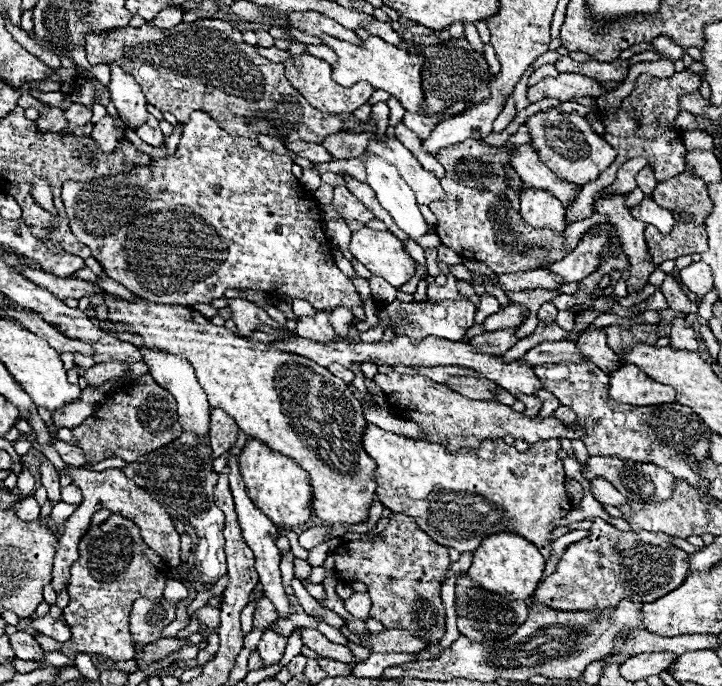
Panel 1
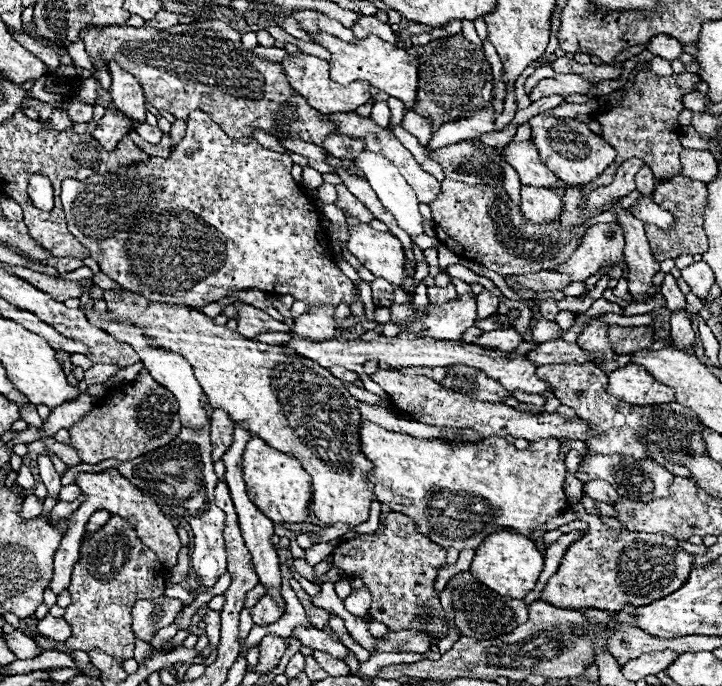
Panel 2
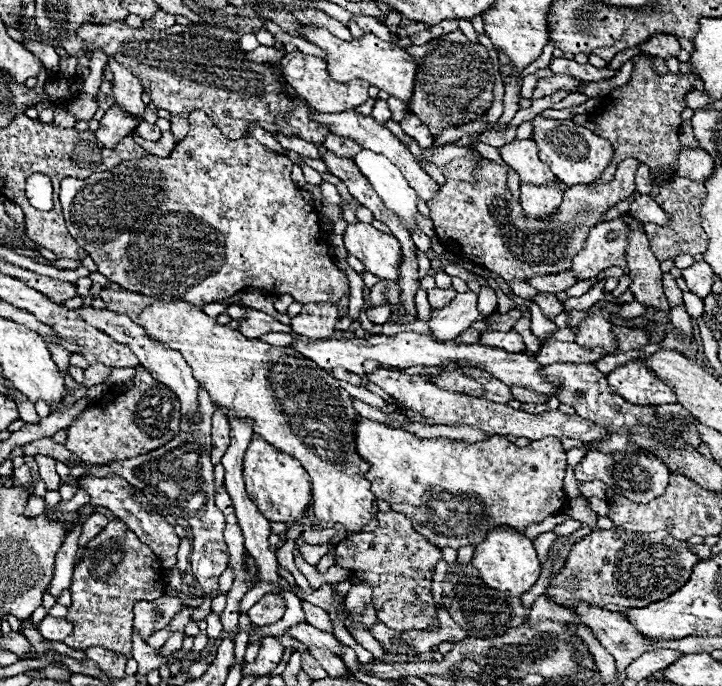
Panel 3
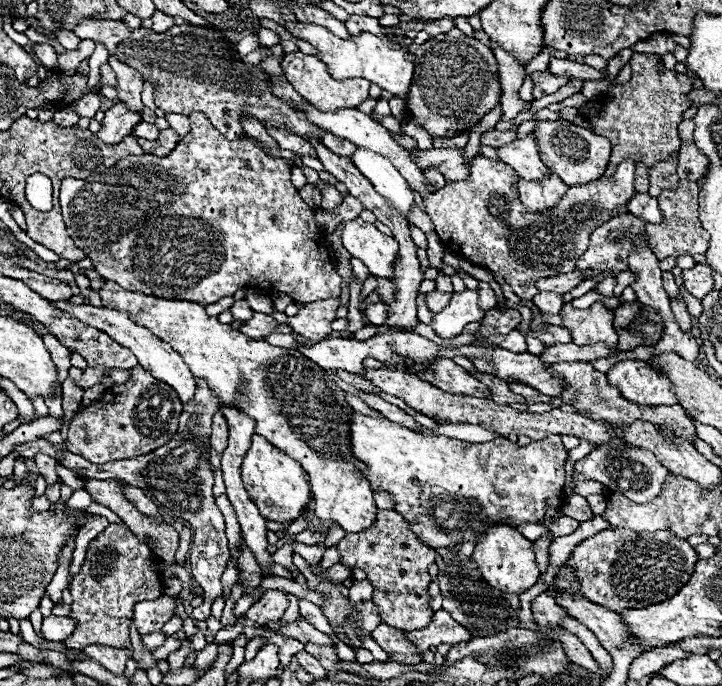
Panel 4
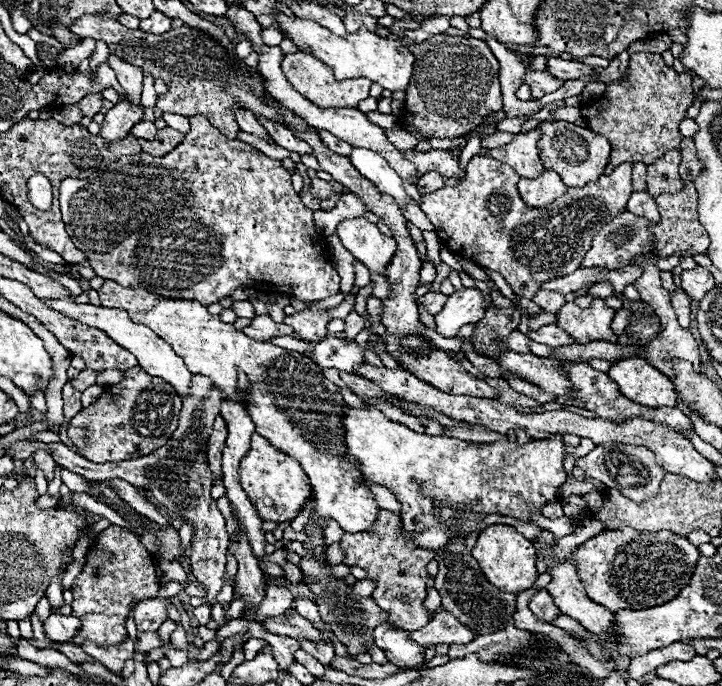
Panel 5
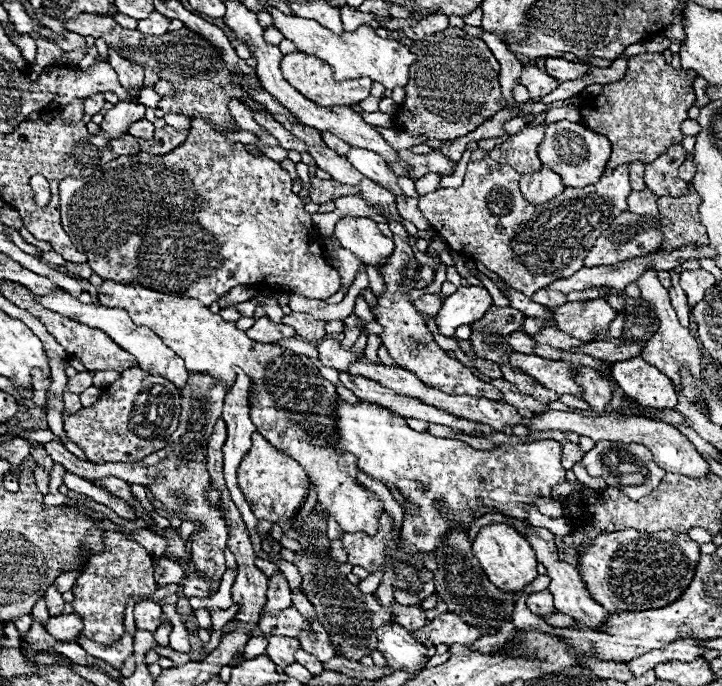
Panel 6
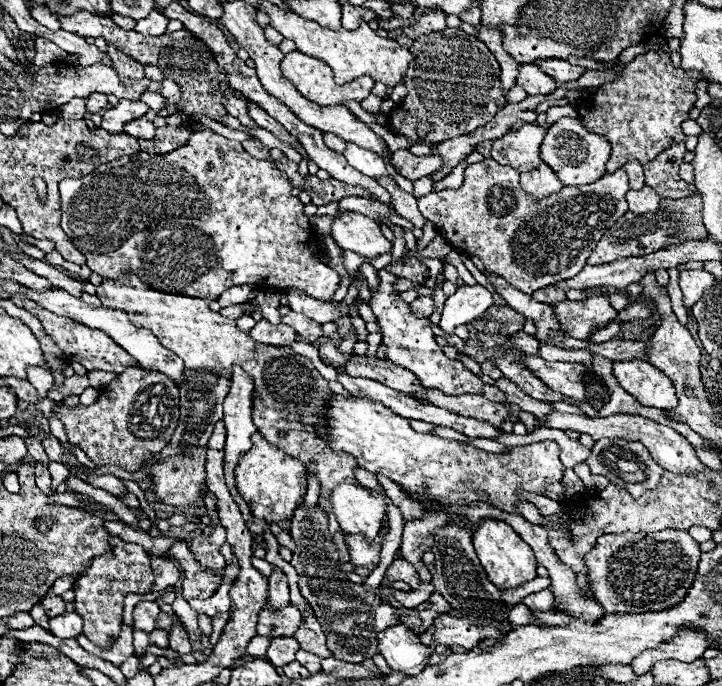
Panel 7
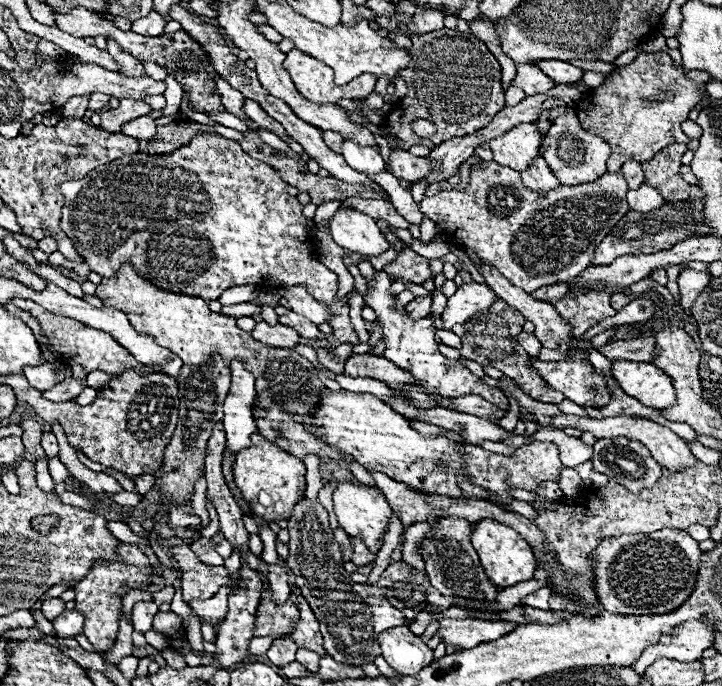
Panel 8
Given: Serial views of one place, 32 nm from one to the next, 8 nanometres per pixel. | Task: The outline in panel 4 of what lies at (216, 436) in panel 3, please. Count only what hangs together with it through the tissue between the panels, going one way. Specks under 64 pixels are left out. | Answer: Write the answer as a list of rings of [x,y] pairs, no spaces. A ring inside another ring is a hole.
[[[216,412],[216,418],[212,424],[212,436],[210,436],[210,466],[212,466],[212,470],[220,468],[220,458],[222,458],[226,444],[228,444],[228,426],[226,426],[224,416],[220,412]]]

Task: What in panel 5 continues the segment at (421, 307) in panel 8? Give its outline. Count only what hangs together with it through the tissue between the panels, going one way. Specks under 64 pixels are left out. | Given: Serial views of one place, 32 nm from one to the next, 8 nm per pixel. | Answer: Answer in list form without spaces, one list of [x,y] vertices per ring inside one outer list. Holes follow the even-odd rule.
[[[428,292],[428,294],[424,294],[422,298],[418,298],[418,306],[422,306],[426,312],[430,312],[430,314],[434,316],[436,312],[440,312],[440,308],[442,308],[444,302],[446,302],[446,298],[448,298],[448,296],[444,296],[444,294],[440,294],[440,292]]]

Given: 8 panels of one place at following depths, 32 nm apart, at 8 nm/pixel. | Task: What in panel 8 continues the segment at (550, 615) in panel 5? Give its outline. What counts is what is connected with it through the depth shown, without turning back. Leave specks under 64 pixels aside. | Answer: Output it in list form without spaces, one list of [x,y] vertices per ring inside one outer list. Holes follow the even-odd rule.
[[[540,588],[536,592],[530,592],[522,598],[526,606],[538,608],[538,610],[548,610],[548,598],[550,598],[550,588]]]

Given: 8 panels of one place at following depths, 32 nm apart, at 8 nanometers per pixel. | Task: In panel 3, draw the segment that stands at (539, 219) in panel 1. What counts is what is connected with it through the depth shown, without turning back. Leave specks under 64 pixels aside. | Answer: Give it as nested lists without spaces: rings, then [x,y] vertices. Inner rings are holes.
[[[558,178],[550,184],[524,184],[520,182],[520,204],[528,216],[544,218],[550,216],[562,202],[566,184]]]

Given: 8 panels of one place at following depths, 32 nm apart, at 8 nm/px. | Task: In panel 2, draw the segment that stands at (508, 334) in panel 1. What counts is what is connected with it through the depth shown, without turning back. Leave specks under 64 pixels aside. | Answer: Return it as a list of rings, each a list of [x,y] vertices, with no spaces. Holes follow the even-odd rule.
[[[510,328],[510,330],[494,330],[494,332],[484,332],[476,344],[484,346],[484,348],[492,348],[492,350],[502,350],[502,352],[512,352],[518,348],[518,344],[522,342],[522,336]]]

